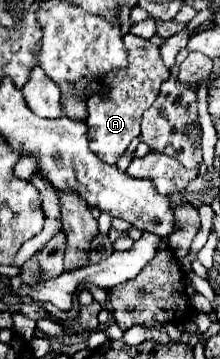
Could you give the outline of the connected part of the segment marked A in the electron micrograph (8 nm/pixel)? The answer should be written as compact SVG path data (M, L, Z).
M134 34L124 36L124 44L128 50L128 66L124 70L108 72L102 80L102 92L88 96L88 140L90 150L104 160L106 164L116 164L118 158L124 154L126 146L140 134L140 118L144 110L152 106L160 92L160 84L170 76L170 70L162 64L158 46L150 40L144 40Z

